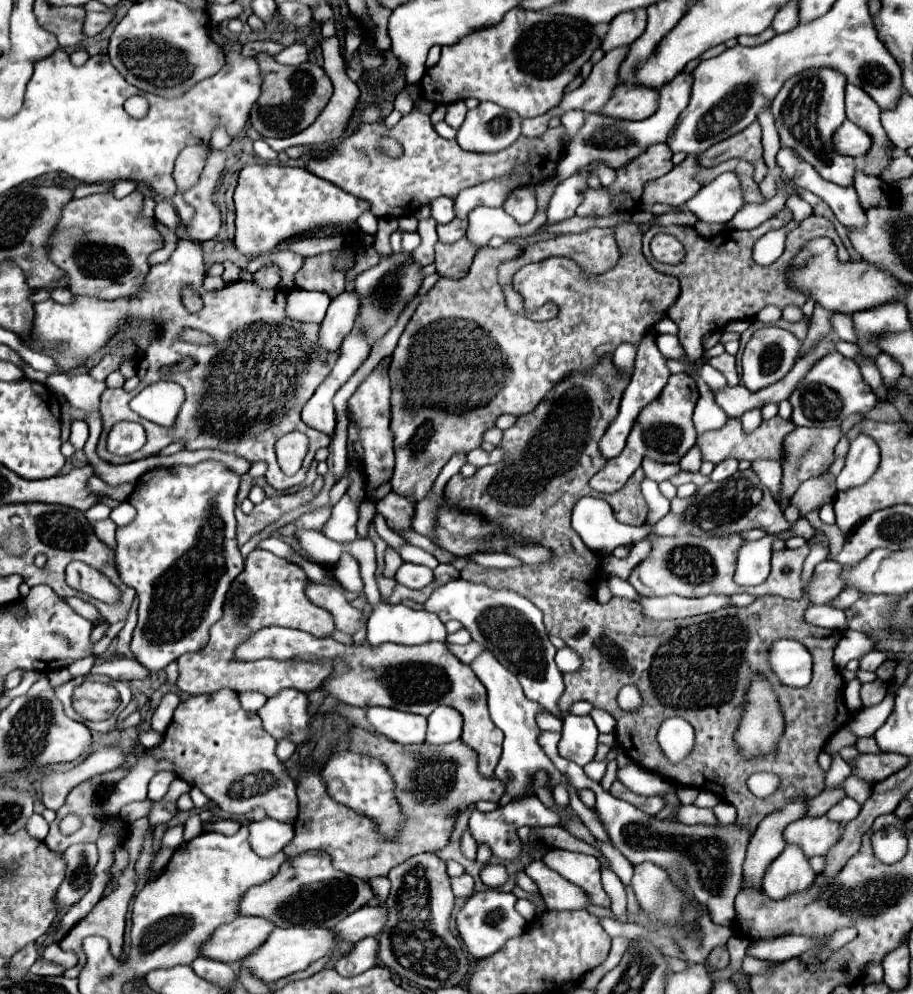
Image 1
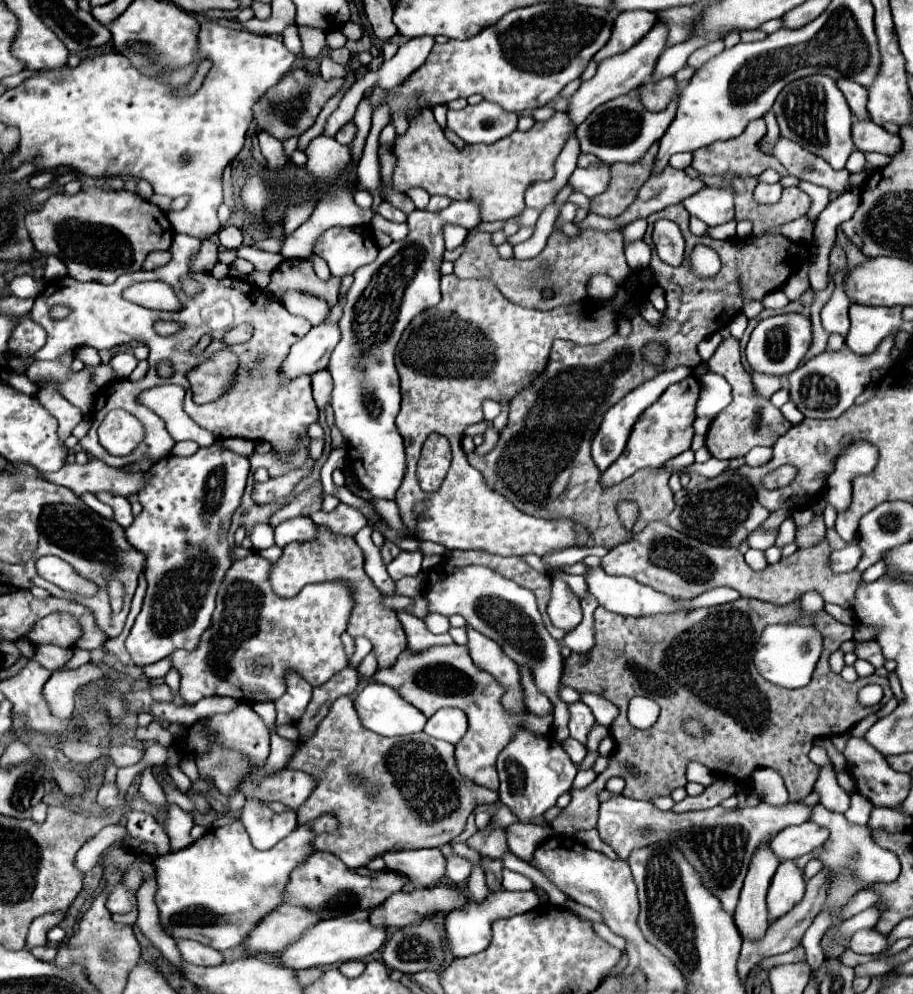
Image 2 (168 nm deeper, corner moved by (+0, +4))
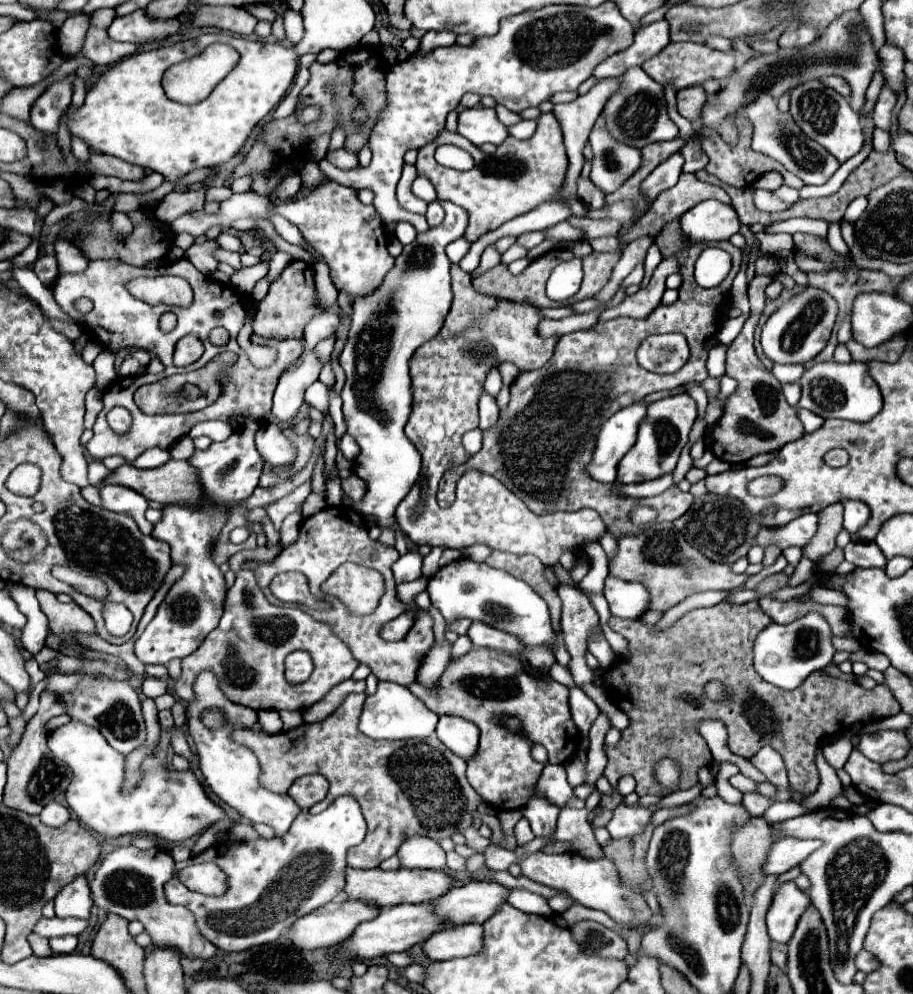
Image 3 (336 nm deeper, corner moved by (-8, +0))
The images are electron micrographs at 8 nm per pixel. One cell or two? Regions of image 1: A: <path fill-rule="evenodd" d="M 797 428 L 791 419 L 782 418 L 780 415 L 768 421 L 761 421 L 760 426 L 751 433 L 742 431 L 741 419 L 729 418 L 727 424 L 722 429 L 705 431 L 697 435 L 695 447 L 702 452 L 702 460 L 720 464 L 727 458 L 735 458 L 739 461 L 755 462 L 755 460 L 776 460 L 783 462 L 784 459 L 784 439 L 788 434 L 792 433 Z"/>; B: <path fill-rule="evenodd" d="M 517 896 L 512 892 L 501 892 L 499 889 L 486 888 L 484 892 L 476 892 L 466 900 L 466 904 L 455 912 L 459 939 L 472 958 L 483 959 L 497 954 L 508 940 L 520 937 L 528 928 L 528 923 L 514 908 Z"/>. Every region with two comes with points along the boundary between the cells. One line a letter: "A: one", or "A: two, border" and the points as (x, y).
A: one
B: one

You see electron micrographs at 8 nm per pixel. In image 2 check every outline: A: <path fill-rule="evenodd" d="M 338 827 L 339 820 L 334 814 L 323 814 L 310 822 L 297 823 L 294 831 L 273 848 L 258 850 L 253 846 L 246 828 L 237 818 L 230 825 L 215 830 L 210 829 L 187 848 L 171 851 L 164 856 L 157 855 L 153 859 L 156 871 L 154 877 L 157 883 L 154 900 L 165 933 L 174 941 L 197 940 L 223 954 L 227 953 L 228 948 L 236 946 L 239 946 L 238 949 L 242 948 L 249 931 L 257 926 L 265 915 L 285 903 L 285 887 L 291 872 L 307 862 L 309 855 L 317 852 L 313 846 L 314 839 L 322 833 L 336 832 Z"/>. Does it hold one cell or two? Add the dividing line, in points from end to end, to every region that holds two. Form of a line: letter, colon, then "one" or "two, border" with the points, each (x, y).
A: one

